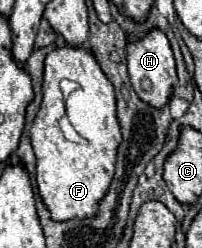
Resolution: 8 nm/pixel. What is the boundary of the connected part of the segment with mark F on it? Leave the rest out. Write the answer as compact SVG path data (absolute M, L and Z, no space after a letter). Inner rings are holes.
M63 46L53 50L45 58L45 76L42 83L42 102L31 124L31 146L37 158L35 180L43 204L49 208L55 222L73 218L93 218L99 202L109 190L115 174L117 146L121 144L121 130L115 112L115 90L109 78L101 72L95 56L75 46ZM63 78L75 80L79 90L67 100L71 102L73 128L87 140L85 144L67 142L59 128L59 118L67 116L67 108L61 106L59 82Z

